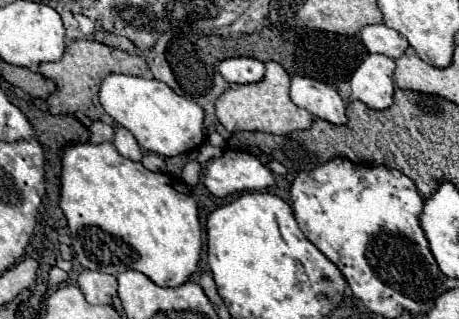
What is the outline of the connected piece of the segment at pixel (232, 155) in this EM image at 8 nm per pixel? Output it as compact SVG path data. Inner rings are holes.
M224 150L224 154L220 158L214 158L208 162L204 184L214 196L228 198L230 194L254 192L254 190L264 190L264 188L272 186L274 174L260 162L258 156L254 156L248 150Z

